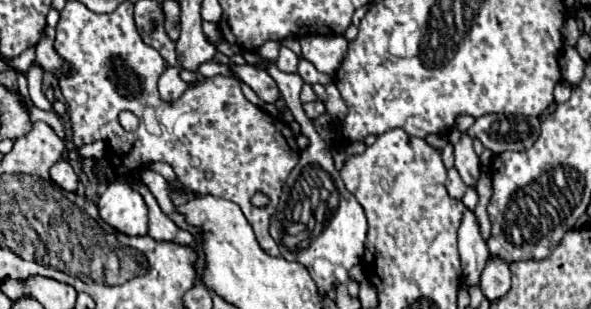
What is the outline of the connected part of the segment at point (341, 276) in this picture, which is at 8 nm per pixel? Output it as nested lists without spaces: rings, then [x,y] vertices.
[[[243,51],[243,57],[249,65],[263,67],[275,79],[295,121],[301,125],[301,133],[309,139],[309,147],[301,153],[299,163],[285,181],[279,207],[271,217],[271,235],[279,245],[281,257],[301,263],[317,283],[319,293],[327,293],[337,283],[347,283],[349,269],[353,265],[359,265],[363,259],[369,229],[365,211],[361,209],[353,193],[345,189],[327,143],[319,137],[315,125],[303,113],[299,99],[303,79],[297,73],[281,73],[273,63],[261,65],[261,57],[253,51]]]

